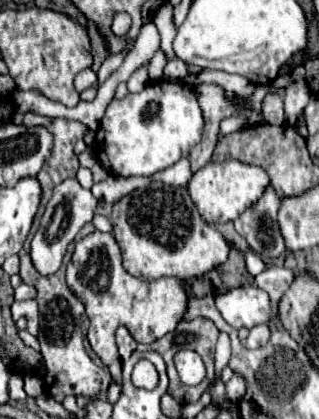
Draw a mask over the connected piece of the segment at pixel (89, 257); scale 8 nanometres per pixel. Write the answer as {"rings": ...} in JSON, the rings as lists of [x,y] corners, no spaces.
{"rings":[[[98,230],[76,244],[72,260],[66,268],[66,282],[86,308],[86,316],[90,320],[90,348],[108,366],[116,384],[122,384],[122,363],[114,342],[114,332],[118,326],[126,326],[136,342],[152,344],[178,326],[188,304],[188,296],[182,290],[178,278],[162,277],[160,280],[146,282],[128,274],[122,266],[120,248],[114,236]]]}

